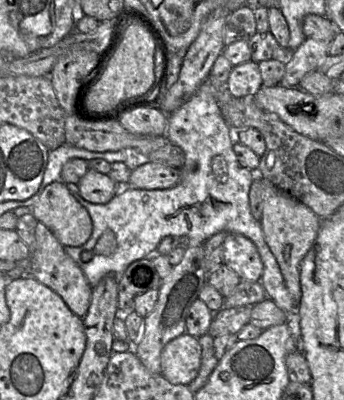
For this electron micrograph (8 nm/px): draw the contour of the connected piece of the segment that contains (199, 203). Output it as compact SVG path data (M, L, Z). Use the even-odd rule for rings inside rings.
M205 81L188 100L169 114L166 137L170 143L179 146L185 154L185 163L180 168L180 180L174 187L145 190L126 185L108 203L93 204L82 198L77 185L67 184L70 193L89 213L93 229L90 238L82 246L64 246L64 250L82 269L92 288L105 276L113 276L118 283L120 277L132 262L152 256L156 252L160 241L166 236L181 238L180 246L187 248L203 245L214 234L225 231L244 235L256 245L263 263L260 283L267 297L273 300L284 312L293 312L295 302L285 285L277 260L265 241L261 221L256 220L250 211L249 191L255 179L255 173L257 174L259 169L250 170L244 167L237 159L233 150L233 144L236 142L235 131L238 130L233 130L221 115L213 86L209 81ZM107 230L112 231L115 235L115 251L110 256L94 253L98 239Z

